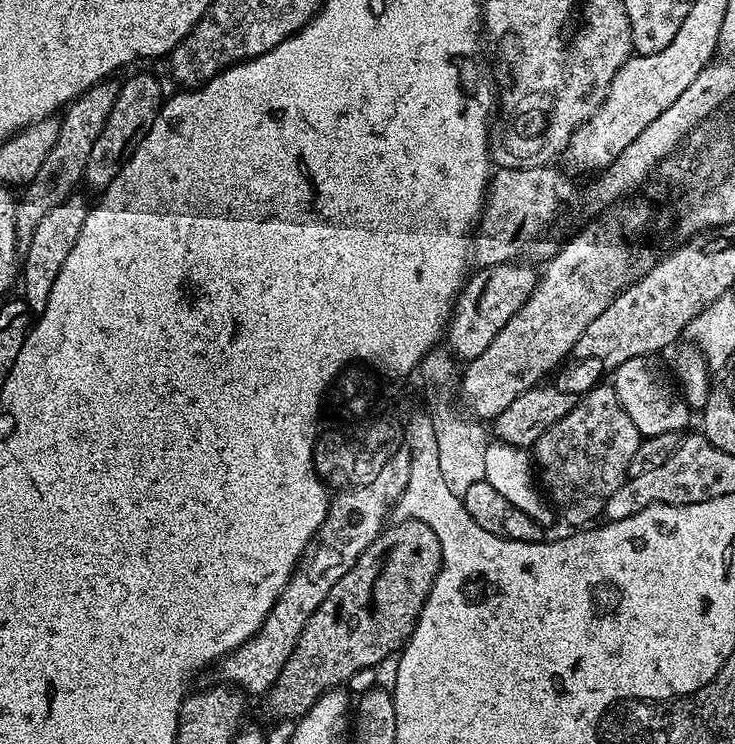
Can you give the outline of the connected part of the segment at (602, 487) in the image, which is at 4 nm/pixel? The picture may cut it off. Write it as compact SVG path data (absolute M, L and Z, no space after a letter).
M597 383L589 392L577 399L575 406L550 430L542 434L534 445L534 464L538 469L539 479L546 489L549 501L556 503L556 508L569 520L572 526L588 526L593 523L595 516L603 513L606 502L618 486L622 486L628 479L628 467L635 451L638 450L642 435L638 427L634 426L633 419L626 414L622 403L619 402L618 394L611 383Z

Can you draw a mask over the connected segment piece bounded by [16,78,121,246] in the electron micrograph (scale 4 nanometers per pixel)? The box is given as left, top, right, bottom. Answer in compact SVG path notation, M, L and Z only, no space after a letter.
M105 78L93 88L88 88L67 107L60 120L58 138L46 154L46 162L38 170L38 174L19 193L16 201L16 243L20 246L28 245L38 227L38 222L49 214L50 210L62 203L68 196L77 191L76 183L84 179L86 160L90 155L90 148L103 130L111 108L115 104L121 85L112 78Z

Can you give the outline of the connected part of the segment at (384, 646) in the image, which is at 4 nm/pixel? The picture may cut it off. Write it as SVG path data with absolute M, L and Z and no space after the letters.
M400 518L397 524L389 523L379 538L364 551L362 558L358 558L358 562L354 562L354 566L350 566L350 570L346 570L338 582L334 582L334 590L322 598L322 606L310 614L310 622L306 622L290 658L286 658L282 674L278 674L266 693L269 710L280 716L276 718L288 722L299 720L312 709L318 698L322 698L322 694L331 688L347 685L358 670L375 668L383 659L399 653L416 629L416 619L420 617L432 583L441 570L441 562L442 546L438 542L438 534L434 534L426 522Z

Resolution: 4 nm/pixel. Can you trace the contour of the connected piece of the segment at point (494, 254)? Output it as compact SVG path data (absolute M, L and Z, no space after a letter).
M556 166L543 168L497 167L488 182L488 194L484 198L484 210L478 221L478 235L474 240L474 260L480 268L491 264L507 264L515 261L520 251L541 239L544 232L556 220L563 204L576 196L572 180Z

